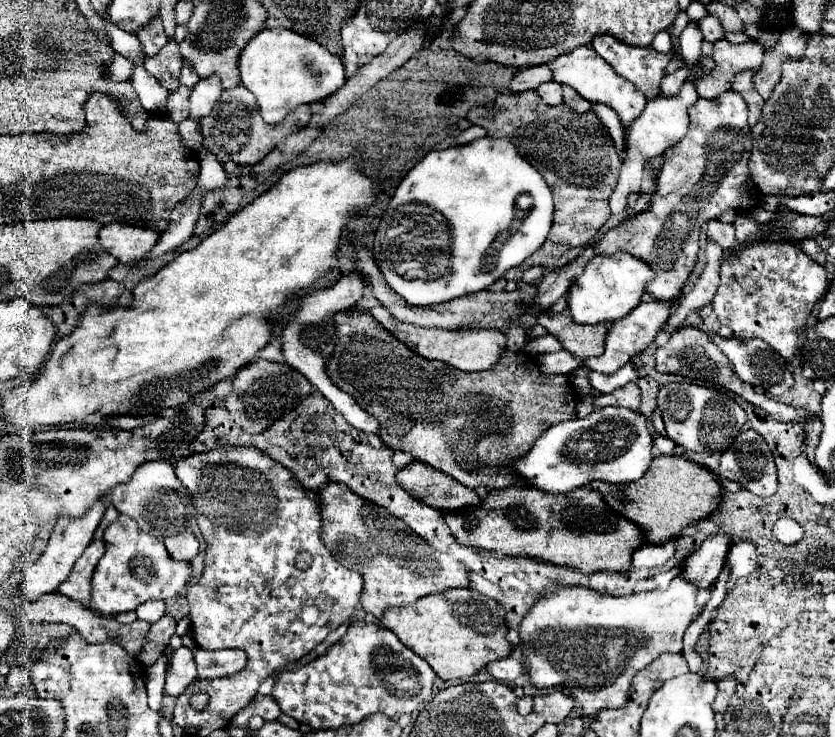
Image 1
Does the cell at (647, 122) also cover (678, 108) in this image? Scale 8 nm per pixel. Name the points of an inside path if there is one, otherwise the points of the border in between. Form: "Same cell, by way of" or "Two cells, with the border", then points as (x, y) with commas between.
Same cell, by way of (651, 128)

